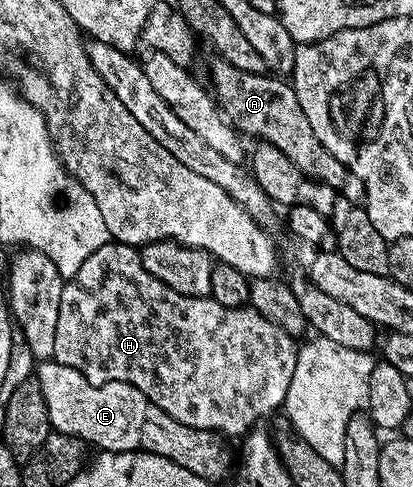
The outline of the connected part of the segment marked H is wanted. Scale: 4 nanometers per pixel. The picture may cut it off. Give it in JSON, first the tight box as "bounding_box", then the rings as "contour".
{"bounding_box":[53,242,297,438],"contour":[[[110,242],[95,250],[78,272],[64,281],[53,359],[71,366],[71,370],[79,370],[92,384],[127,382],[135,390],[143,390],[159,410],[171,414],[183,426],[220,432],[225,438],[241,438],[256,425],[256,420],[284,405],[291,374],[295,374],[297,349],[294,337],[253,307],[228,308],[219,306],[209,296],[179,294],[147,274],[134,245]]]}

